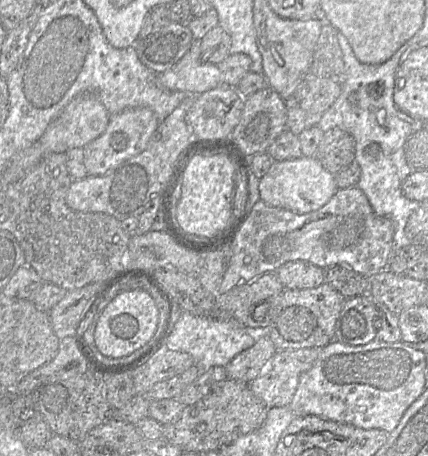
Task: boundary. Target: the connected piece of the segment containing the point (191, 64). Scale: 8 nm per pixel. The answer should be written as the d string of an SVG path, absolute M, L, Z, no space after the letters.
M194 40L187 53L158 78L162 87L189 95L199 95L223 85L218 66L201 61L200 40Z

